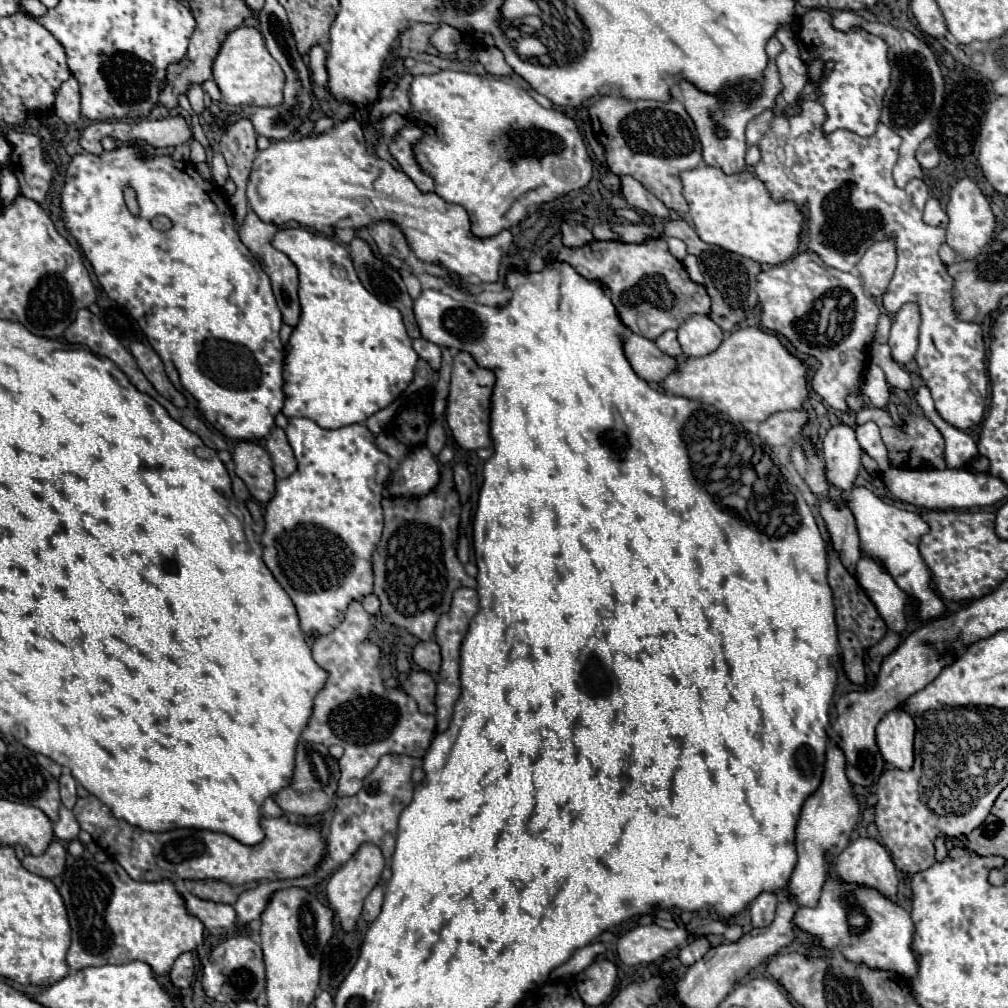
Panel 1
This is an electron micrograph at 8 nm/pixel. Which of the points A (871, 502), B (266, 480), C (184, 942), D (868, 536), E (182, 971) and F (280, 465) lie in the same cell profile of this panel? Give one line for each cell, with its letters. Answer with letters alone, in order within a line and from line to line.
A D
B
C
E
F

